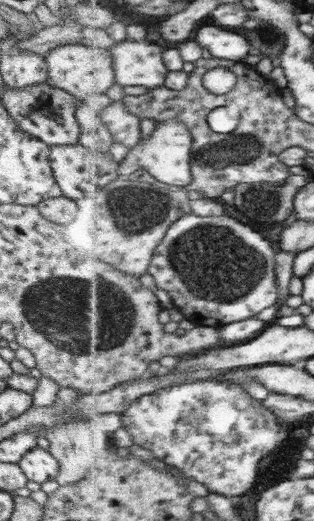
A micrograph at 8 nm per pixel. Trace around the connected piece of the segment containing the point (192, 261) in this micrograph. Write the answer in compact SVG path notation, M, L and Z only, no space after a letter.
M187 214L169 227L168 234L152 258L150 274L156 287L166 291L182 315L200 326L223 327L232 322L256 317L270 306L278 306L280 284L275 274L273 244L263 238L255 225L239 222L231 216L195 216Z

